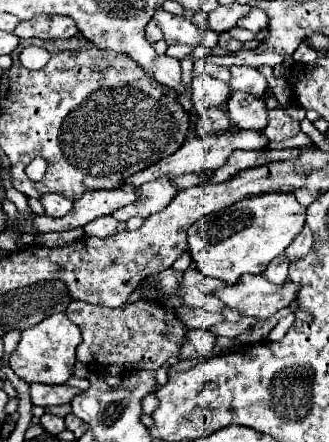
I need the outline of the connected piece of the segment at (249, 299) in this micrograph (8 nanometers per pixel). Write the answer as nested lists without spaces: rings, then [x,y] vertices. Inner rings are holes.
[[[244,274],[238,284],[216,290],[216,298],[224,302],[224,310],[220,314],[228,322],[238,322],[246,316],[266,320],[278,310],[290,306],[290,302],[296,298],[298,288],[300,286],[292,280],[286,280],[284,284],[276,286],[260,274]]]

